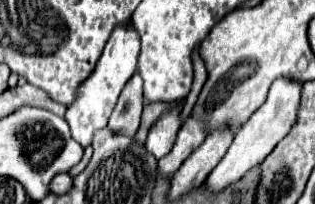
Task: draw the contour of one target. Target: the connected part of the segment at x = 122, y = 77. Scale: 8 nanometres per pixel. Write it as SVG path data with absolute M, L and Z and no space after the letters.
M131 23L129 25L119 25L111 33L95 71L91 73L91 77L87 81L81 83L75 103L69 105L67 113L65 113L65 119L71 127L73 139L77 143L81 143L83 147L87 147L91 143L95 131L99 131L107 125L107 119L109 119L109 115L111 115L111 111L117 103L117 97L119 97L121 89L125 87L125 83L131 79L131 75L137 69L137 55L139 55L139 35L137 35L137 31L133 29Z

